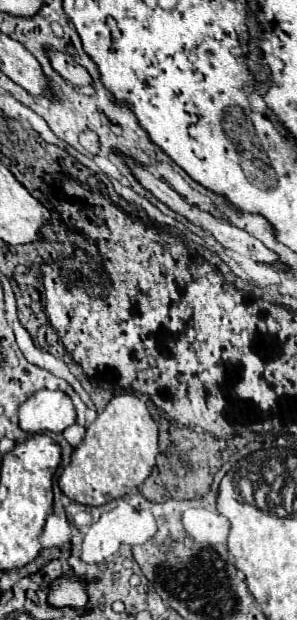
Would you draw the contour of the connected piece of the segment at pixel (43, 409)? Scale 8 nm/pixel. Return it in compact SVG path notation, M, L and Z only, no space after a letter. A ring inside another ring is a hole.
M38 390L18 410L24 432L62 432L76 422L72 400L60 390Z

